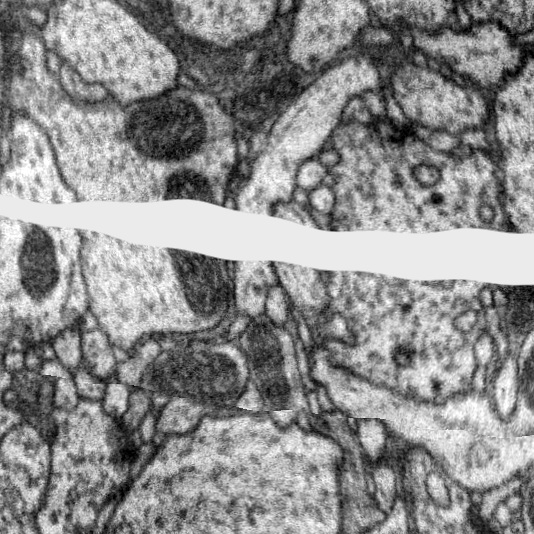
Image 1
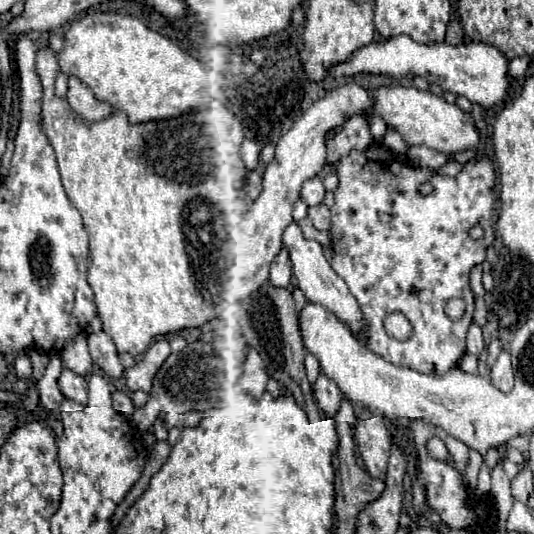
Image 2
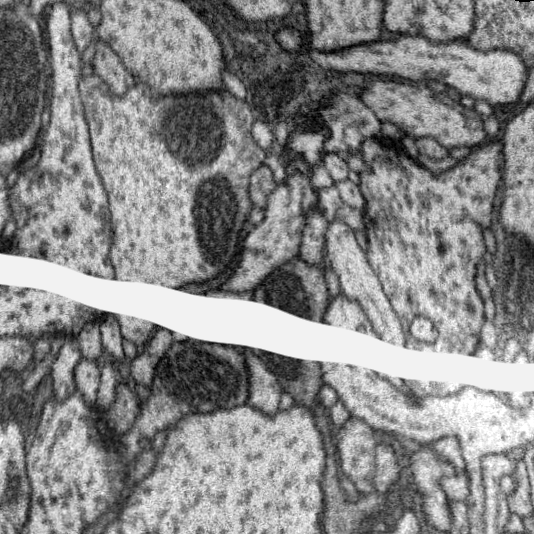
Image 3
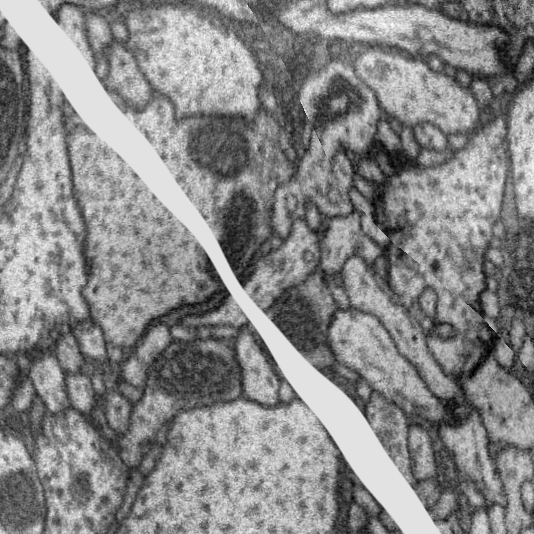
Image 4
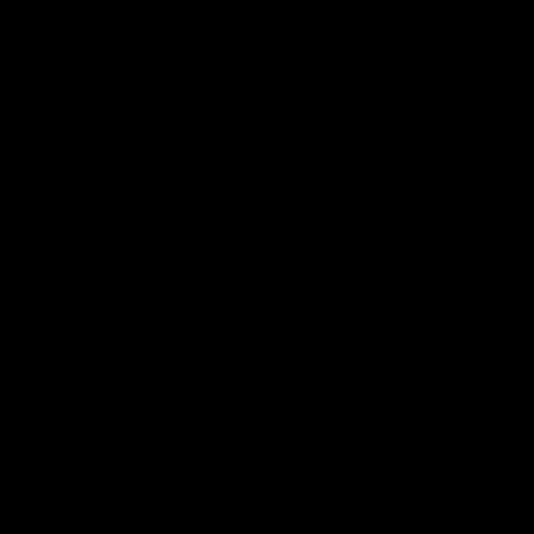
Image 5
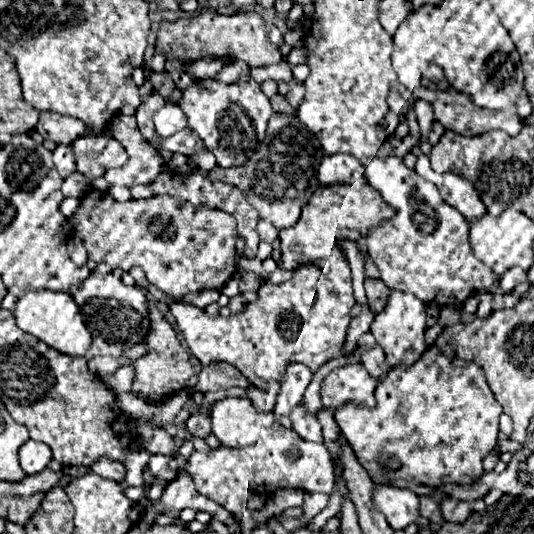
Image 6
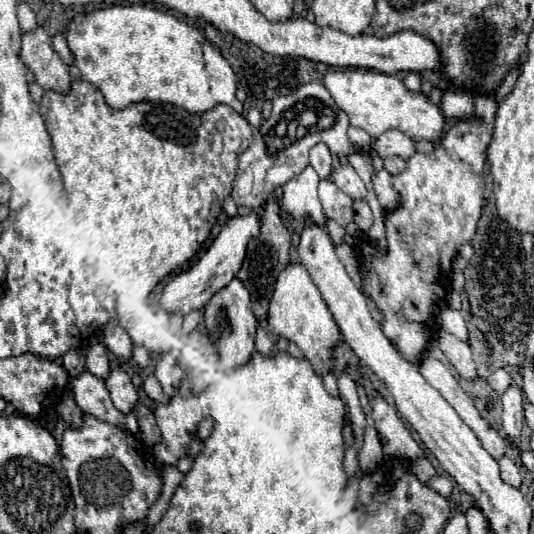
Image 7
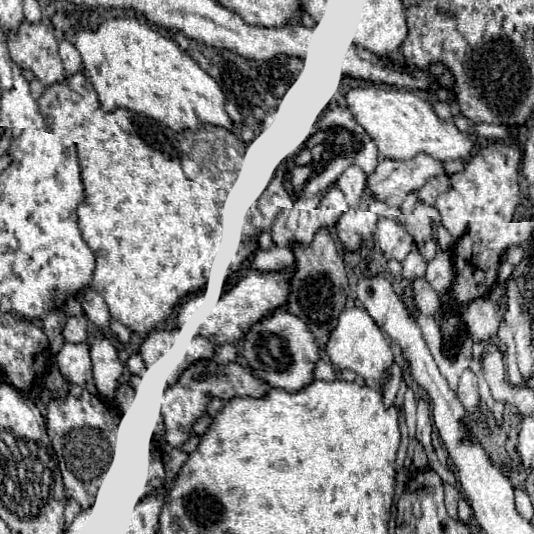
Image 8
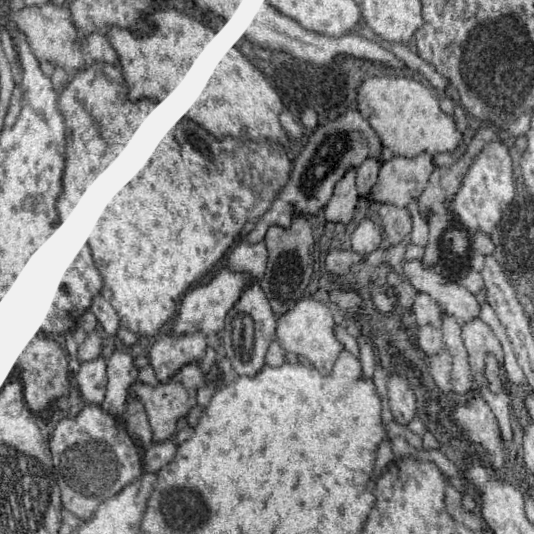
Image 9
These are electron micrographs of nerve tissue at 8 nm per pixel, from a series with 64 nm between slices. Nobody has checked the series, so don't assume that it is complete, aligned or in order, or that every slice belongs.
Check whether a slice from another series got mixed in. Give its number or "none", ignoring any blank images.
6

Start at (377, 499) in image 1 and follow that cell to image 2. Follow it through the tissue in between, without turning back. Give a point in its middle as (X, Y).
(374, 442)

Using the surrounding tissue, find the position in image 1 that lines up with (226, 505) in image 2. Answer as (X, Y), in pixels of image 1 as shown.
(211, 508)

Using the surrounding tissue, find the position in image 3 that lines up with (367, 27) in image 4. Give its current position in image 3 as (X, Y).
(365, 59)

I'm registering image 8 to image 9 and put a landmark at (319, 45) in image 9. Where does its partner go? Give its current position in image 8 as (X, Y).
(261, 35)

